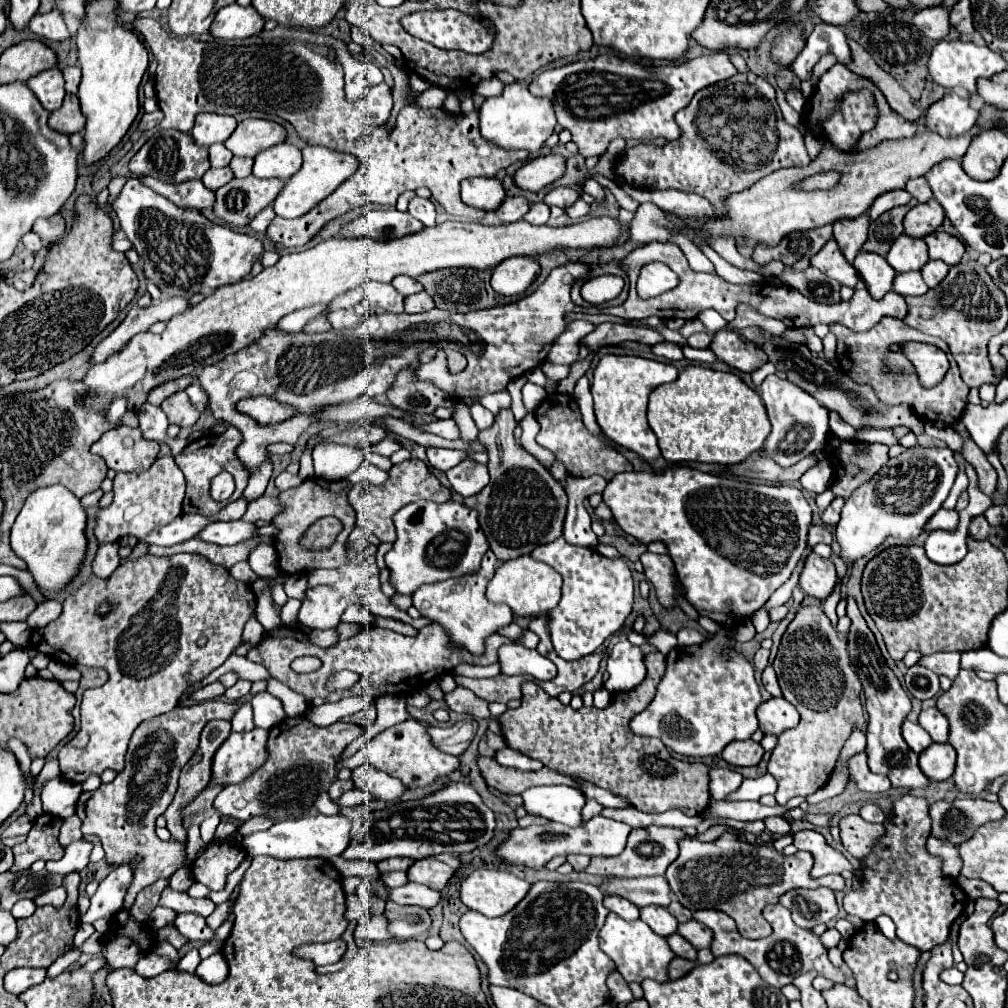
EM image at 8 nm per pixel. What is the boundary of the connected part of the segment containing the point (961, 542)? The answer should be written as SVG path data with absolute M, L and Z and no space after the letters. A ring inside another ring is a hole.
M960 526L956 532L932 530L926 538L926 554L936 564L956 564L966 556L968 526Z

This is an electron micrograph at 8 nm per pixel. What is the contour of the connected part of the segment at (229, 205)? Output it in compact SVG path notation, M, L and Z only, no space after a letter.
M234 178L216 190L214 214L232 226L246 226L268 204L274 202L284 182L278 178Z

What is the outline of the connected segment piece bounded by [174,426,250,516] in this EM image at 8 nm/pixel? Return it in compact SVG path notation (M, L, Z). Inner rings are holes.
M228 426L228 430L220 436L216 434L206 434L198 440L194 440L192 444L188 444L178 456L174 456L174 462L180 466L180 470L184 472L184 478L186 478L186 496L184 496L184 512L186 514L202 514L202 516L214 516L218 514L226 504L238 500L248 484L248 478L250 478L250 472L248 468L240 462L240 458L236 456L236 448L240 446L242 442L242 436L236 428ZM220 472L230 472L236 480L236 490L234 494L226 500L226 502L216 502L212 496L210 496L210 480L220 474Z

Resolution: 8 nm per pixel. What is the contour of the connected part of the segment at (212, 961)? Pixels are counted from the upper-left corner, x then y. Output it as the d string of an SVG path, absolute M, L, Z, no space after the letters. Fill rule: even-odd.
M212 954L212 956L204 958L196 968L196 976L200 976L208 984L224 982L224 978L228 976L228 964L226 964L224 956L222 954Z

